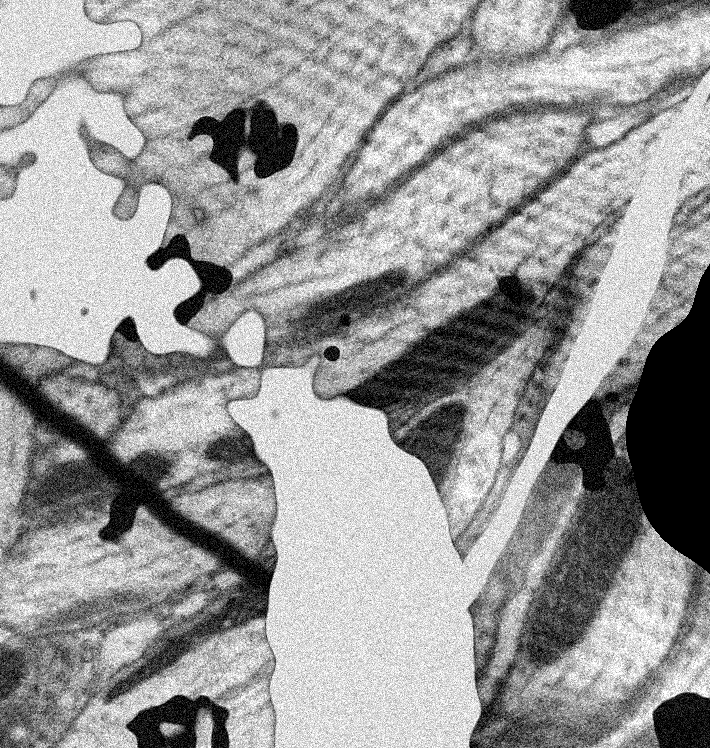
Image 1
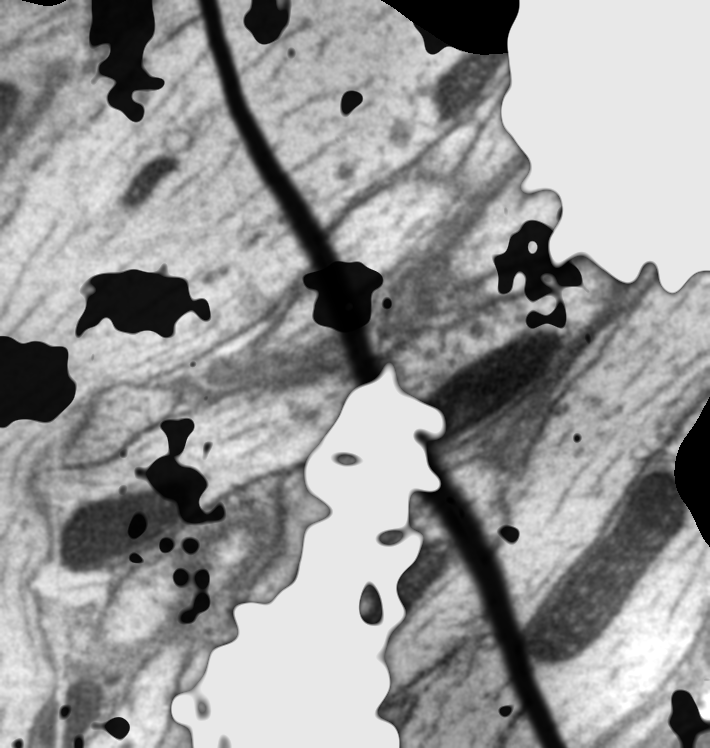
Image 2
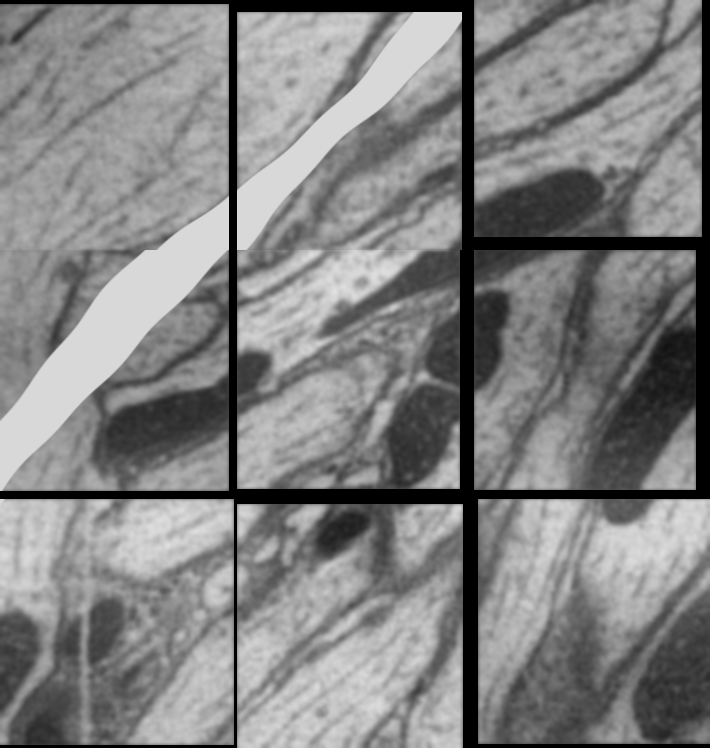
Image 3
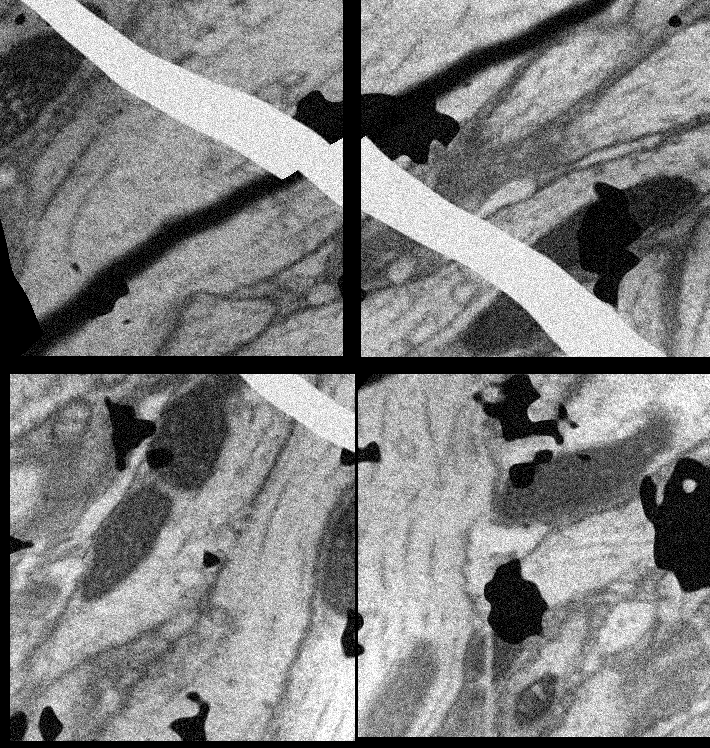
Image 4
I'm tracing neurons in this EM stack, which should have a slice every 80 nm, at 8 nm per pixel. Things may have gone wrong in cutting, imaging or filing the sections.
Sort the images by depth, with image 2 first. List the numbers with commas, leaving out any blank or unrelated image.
2, 4, 3, 1

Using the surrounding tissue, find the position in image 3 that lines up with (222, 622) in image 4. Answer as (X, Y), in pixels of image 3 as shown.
(519, 518)

